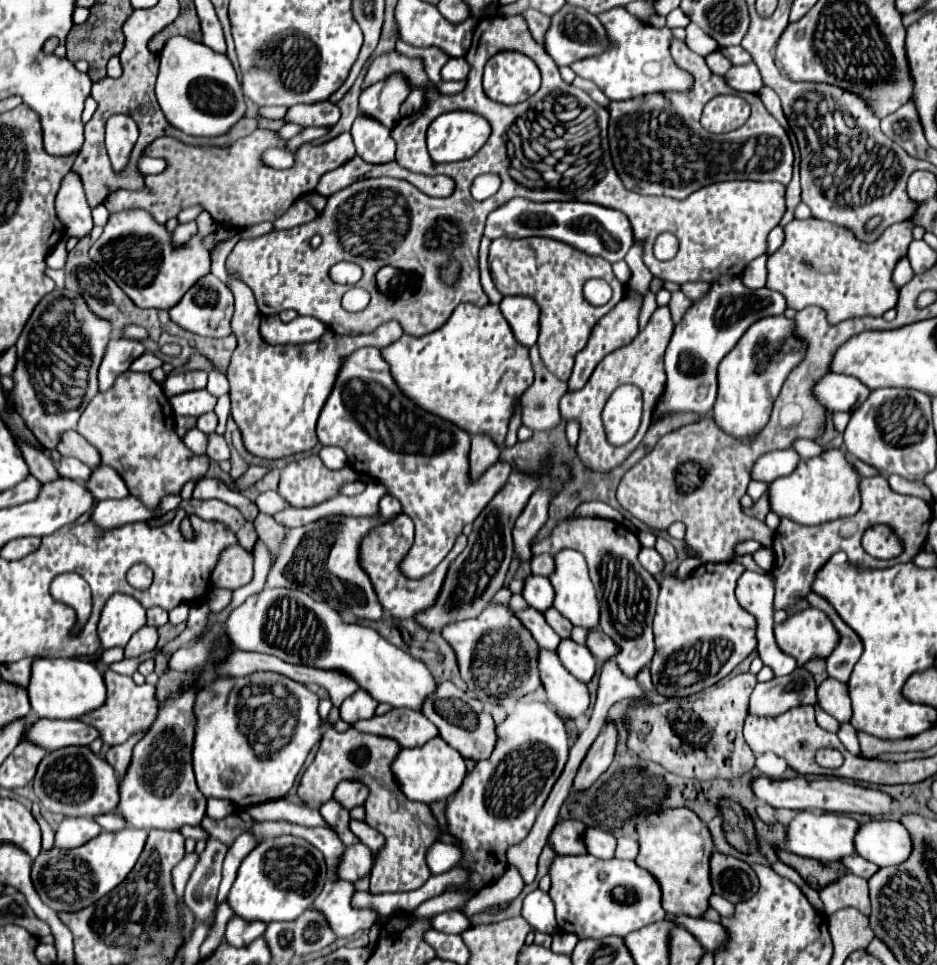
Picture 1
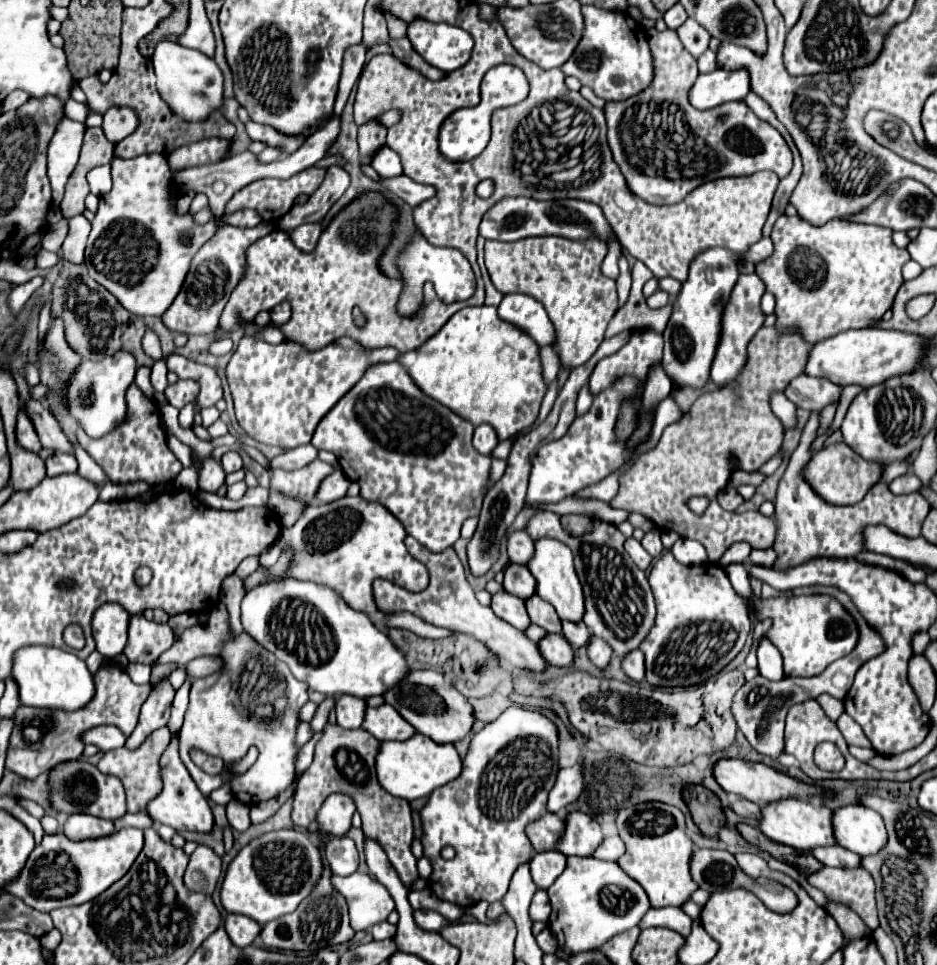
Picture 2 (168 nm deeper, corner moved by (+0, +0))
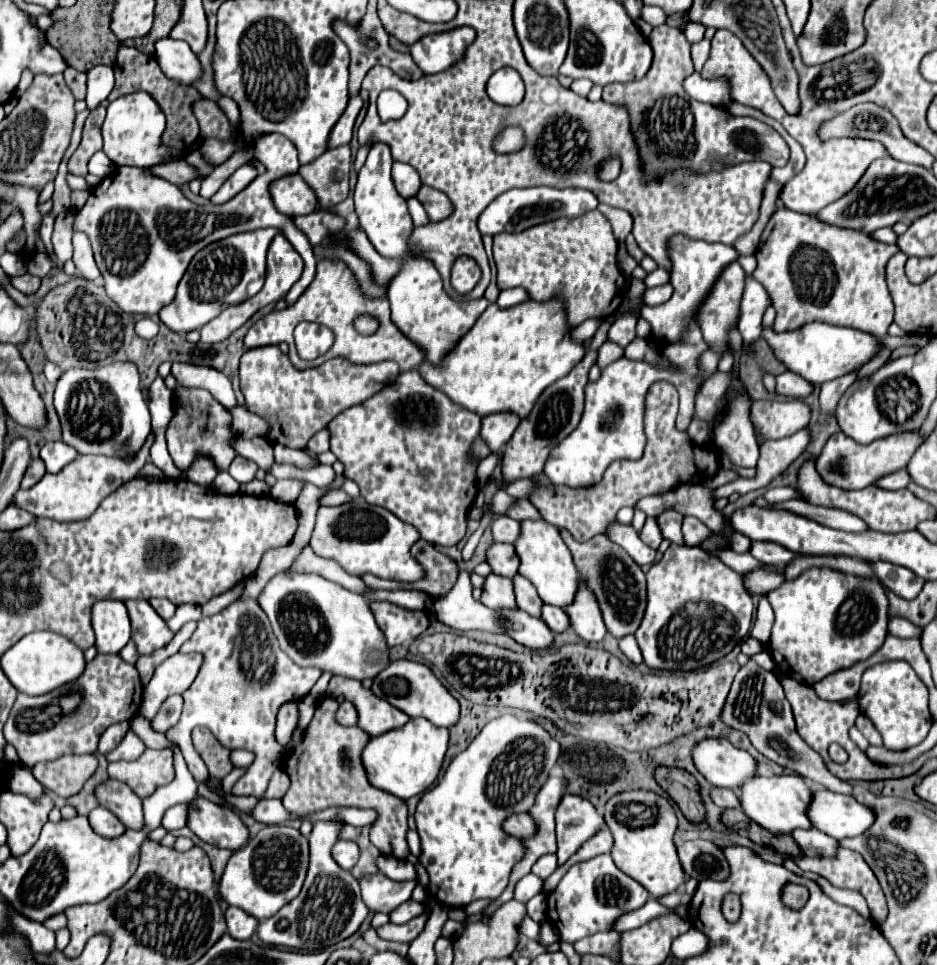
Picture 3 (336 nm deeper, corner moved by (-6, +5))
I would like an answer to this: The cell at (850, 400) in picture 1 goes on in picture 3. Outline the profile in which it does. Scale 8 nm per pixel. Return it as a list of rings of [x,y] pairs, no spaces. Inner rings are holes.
[[[786,371],[776,377],[776,393],[784,397],[794,397],[794,399],[806,399],[812,395],[814,385],[808,383],[802,375],[796,375],[792,371]]]

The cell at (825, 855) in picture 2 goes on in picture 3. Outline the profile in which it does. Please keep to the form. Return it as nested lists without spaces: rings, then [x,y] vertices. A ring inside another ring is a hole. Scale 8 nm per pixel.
[[[796,829],[792,831],[792,837],[808,857],[834,857],[840,843],[826,833],[818,829]]]

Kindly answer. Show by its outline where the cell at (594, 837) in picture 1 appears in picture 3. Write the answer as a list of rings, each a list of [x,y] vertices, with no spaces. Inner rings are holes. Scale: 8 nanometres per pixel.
[[[566,793],[556,811],[556,841],[558,865],[566,863],[588,839],[604,827],[604,817],[588,799]]]

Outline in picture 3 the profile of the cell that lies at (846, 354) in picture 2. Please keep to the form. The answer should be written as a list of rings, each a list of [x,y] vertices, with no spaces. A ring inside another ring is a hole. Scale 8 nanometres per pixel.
[[[810,323],[808,327],[800,327],[800,331],[788,331],[784,335],[776,335],[772,329],[764,329],[762,335],[768,339],[776,357],[784,361],[790,371],[796,371],[814,385],[822,385],[840,375],[858,371],[882,349],[880,339],[866,331],[856,331],[852,327],[834,327],[826,323]]]

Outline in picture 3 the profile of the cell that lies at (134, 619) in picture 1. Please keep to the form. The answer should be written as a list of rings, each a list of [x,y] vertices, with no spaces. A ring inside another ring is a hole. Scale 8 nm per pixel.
[[[100,601],[92,607],[92,627],[98,653],[120,653],[130,641],[128,609],[120,601]]]

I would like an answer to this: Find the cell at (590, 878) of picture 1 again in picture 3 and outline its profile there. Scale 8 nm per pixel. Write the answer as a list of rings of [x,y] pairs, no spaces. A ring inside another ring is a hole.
[[[598,855],[594,859],[576,863],[562,877],[558,887],[548,895],[548,921],[556,927],[560,939],[566,943],[576,943],[584,937],[612,931],[614,923],[636,909],[640,909],[650,899],[644,887],[624,875],[610,855]]]

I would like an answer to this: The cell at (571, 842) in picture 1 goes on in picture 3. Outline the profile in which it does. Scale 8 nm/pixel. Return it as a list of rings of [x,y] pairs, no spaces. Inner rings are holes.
[[[520,813],[520,815],[508,817],[508,823],[504,823],[504,829],[510,835],[516,835],[520,839],[528,839],[528,837],[536,835],[536,821],[532,819],[530,813]]]

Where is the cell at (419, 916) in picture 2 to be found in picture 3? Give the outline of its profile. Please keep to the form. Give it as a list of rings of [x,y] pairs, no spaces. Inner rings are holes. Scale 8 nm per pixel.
[[[406,901],[400,907],[396,907],[396,911],[390,913],[390,921],[392,923],[408,923],[414,917],[420,917],[422,913],[426,913],[426,905],[418,903],[418,901]]]

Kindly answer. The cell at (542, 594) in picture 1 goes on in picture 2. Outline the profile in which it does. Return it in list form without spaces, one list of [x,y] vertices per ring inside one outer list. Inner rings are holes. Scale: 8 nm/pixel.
[[[508,564],[504,568],[504,590],[518,598],[530,598],[536,592],[536,580],[522,564]]]

